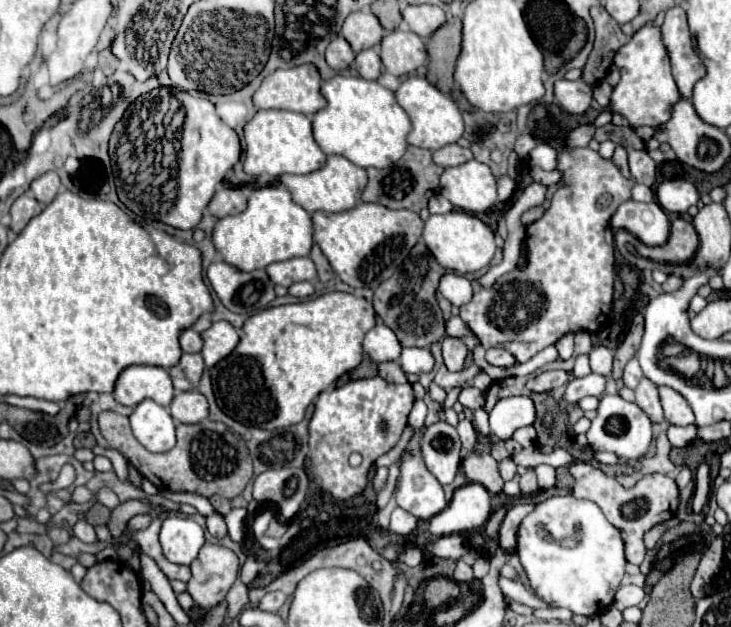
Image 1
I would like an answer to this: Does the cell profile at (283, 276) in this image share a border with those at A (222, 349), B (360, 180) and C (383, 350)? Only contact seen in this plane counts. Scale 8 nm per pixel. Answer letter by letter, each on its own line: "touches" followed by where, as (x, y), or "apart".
A: apart
B: apart
C: apart

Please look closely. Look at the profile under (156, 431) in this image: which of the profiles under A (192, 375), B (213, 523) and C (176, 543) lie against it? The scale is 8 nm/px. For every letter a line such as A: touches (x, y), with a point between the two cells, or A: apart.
A: apart
B: apart
C: apart

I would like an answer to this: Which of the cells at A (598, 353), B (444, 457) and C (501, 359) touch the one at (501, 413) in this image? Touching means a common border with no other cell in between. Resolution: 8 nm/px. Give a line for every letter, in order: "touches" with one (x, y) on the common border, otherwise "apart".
A: apart
B: apart
C: apart

